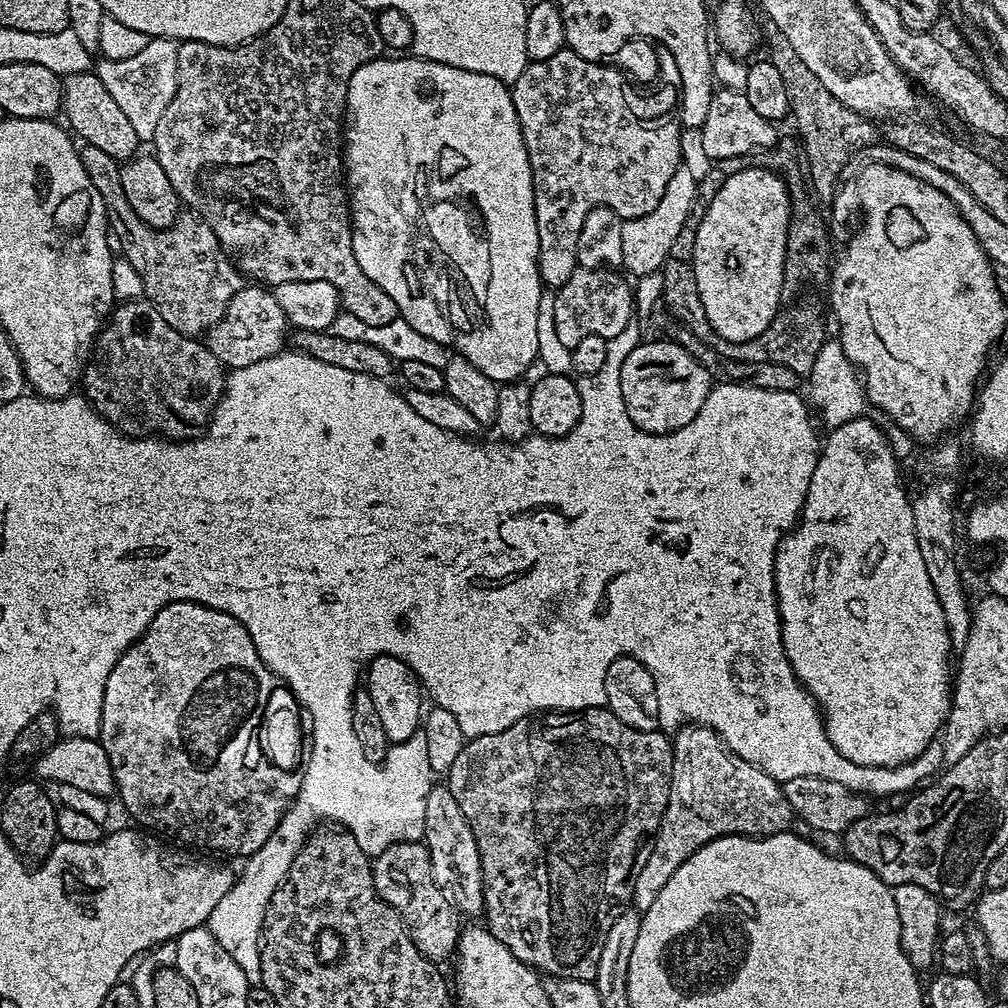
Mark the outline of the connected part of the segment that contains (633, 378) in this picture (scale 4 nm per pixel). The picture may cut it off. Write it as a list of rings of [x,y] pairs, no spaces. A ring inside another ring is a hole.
[[[645,339],[641,342],[625,358],[620,381],[622,398],[634,426],[656,436],[684,431],[694,422],[698,410],[702,410],[702,402],[706,402],[714,386],[711,374],[682,345],[672,340]]]

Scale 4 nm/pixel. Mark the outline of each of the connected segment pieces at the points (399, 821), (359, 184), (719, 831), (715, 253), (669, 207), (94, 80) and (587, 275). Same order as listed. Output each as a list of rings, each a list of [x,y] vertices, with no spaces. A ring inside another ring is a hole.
[[[324,672],[324,680],[314,674],[310,682],[316,682],[322,690],[312,690],[304,692],[308,700],[299,700],[300,707],[306,713],[310,721],[310,747],[308,749],[308,765],[306,774],[302,778],[302,786],[298,790],[295,802],[288,807],[285,816],[280,820],[280,824],[262,842],[262,846],[253,856],[247,857],[243,861],[244,869],[239,869],[236,881],[226,890],[222,902],[214,906],[214,914],[210,914],[206,927],[214,938],[222,945],[222,950],[238,962],[242,974],[246,974],[249,985],[260,984],[260,938],[264,935],[264,919],[270,898],[274,898],[274,890],[278,890],[280,883],[286,878],[298,850],[306,843],[317,826],[327,822],[332,826],[339,826],[344,831],[354,834],[354,842],[362,846],[362,850],[370,858],[375,858],[382,854],[390,846],[407,840],[417,842],[424,839],[424,827],[426,826],[426,796],[434,786],[434,776],[426,763],[426,738],[422,734],[417,734],[404,740],[401,744],[392,744],[384,753],[382,759],[377,762],[373,757],[364,752],[363,743],[358,740],[354,732],[351,721],[352,695],[353,692],[344,692],[344,704],[332,696],[336,692],[336,676],[332,672]]]
[[[388,56],[371,60],[350,78],[346,131],[342,136],[342,155],[346,165],[346,191],[350,197],[352,222],[352,249],[358,266],[366,278],[374,282],[398,306],[399,317],[427,338],[432,338],[451,350],[465,356],[486,378],[503,386],[519,381],[540,352],[540,243],[538,222],[534,206],[534,182],[530,158],[526,154],[526,142],[522,136],[518,114],[512,101],[512,90],[490,74],[474,74],[474,70],[462,70],[458,66],[446,66],[442,62],[423,60],[421,56]]]
[[[685,726],[675,733],[672,740],[672,789],[668,795],[666,814],[660,823],[656,841],[652,844],[650,858],[646,866],[634,878],[632,887],[632,904],[643,910],[658,898],[658,890],[670,882],[670,878],[702,846],[723,836],[773,836],[776,833],[789,831],[794,819],[793,810],[785,798],[783,785],[766,774],[756,764],[746,762],[712,728]]]
[[[751,166],[744,168],[741,172],[725,175],[722,186],[714,194],[714,198],[708,201],[708,209],[698,226],[698,234],[694,238],[694,250],[690,261],[694,270],[694,278],[698,282],[698,294],[702,298],[702,306],[706,306],[706,318],[710,318],[710,326],[723,338],[737,344],[758,338],[768,327],[776,321],[778,313],[781,311],[782,303],[780,298],[785,295],[783,290],[784,259],[787,256],[787,232],[792,221],[792,198],[788,194],[788,188],[784,185],[784,178],[779,172],[768,166]]]
[[[682,166],[674,174],[674,178],[670,178],[666,185],[666,194],[662,194],[662,202],[658,202],[658,206],[654,206],[650,214],[624,221],[622,268],[625,273],[633,272],[633,277],[639,278],[663,269],[664,263],[670,258],[670,246],[674,246],[674,238],[678,238],[678,230],[682,230],[686,222],[686,214],[690,214],[690,206],[694,206],[697,191],[698,176],[695,176],[688,166]]]
[[[89,70],[63,77],[62,87],[64,89],[62,116],[68,119],[67,127],[84,144],[98,146],[98,150],[110,154],[110,158],[114,158],[117,162],[130,160],[141,151],[142,141],[138,138],[138,130],[134,130],[133,124],[126,118],[126,113],[118,107],[118,102],[114,102],[110,90],[102,86],[95,71]]]
[[[577,267],[572,277],[563,286],[555,289],[553,296],[556,297],[552,300],[552,328],[556,331],[557,342],[564,347],[564,350],[571,350],[574,346],[578,346],[578,342],[582,342],[582,338],[591,336],[600,336],[607,341],[613,340],[626,329],[628,323],[634,320],[634,288],[623,278],[625,279],[616,270]]]

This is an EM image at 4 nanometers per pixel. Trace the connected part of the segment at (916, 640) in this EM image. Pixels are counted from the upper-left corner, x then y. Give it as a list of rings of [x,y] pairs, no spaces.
[[[868,419],[851,420],[831,429],[827,433],[828,437],[823,437],[820,460],[814,466],[814,478],[810,478],[810,490],[806,494],[804,509],[800,511],[796,527],[781,540],[776,551],[774,582],[786,658],[804,689],[819,706],[830,742],[844,758],[850,758],[850,762],[858,766],[893,768],[917,760],[941,735],[948,712],[952,708],[954,645],[952,636],[948,633],[946,614],[942,614],[942,606],[938,602],[938,594],[934,594],[934,586],[930,586],[926,561],[918,550],[910,496],[909,493],[904,493],[904,488],[900,485],[900,468],[896,465],[899,464],[898,457],[888,445],[885,429],[880,429],[874,421]]]

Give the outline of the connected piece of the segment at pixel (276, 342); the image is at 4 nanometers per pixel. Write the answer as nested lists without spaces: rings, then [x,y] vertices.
[[[242,286],[238,294],[234,294],[230,306],[226,306],[222,318],[206,334],[206,343],[214,358],[218,358],[225,369],[231,370],[254,366],[254,362],[262,362],[262,358],[277,356],[285,351],[289,336],[290,325],[275,295],[264,286]]]

